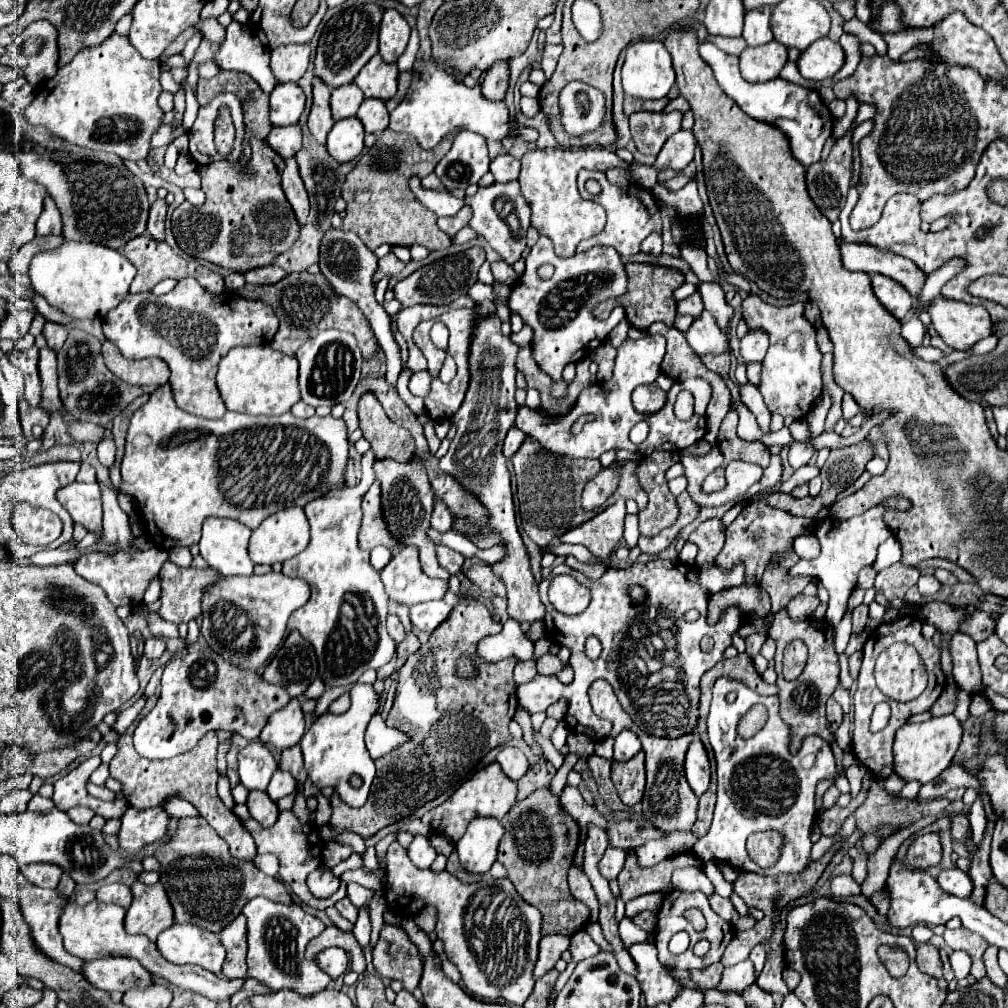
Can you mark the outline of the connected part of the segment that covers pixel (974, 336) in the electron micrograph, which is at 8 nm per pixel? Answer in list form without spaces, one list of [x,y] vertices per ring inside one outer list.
[[[938,296],[932,302],[932,306],[928,308],[928,314],[932,316],[932,324],[938,332],[938,336],[954,350],[970,350],[978,340],[992,334],[990,316],[984,310],[984,306],[970,306],[970,304],[962,304],[962,302],[956,302],[956,300],[942,300]]]

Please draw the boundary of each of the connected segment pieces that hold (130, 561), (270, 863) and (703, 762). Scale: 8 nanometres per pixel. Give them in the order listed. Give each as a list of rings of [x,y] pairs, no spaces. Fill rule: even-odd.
[[[154,546],[154,548],[138,550],[138,552],[136,550],[118,552],[114,556],[98,556],[98,554],[82,556],[82,560],[78,560],[73,567],[82,578],[86,578],[92,584],[98,584],[114,606],[136,608],[142,604],[142,596],[144,596],[148,584],[154,580],[154,576],[158,576],[158,572],[166,560],[168,560],[168,551]]]
[[[257,854],[254,865],[268,876],[275,877],[279,870],[279,862],[273,854]]]
[[[694,738],[686,752],[684,772],[686,772],[686,780],[688,780],[690,788],[694,790],[694,794],[702,796],[710,782],[710,762],[708,762],[706,748],[700,742],[700,738]]]

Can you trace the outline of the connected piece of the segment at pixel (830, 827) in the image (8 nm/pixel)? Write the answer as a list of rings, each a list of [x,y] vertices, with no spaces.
[[[862,786],[860,794],[854,796],[846,808],[838,808],[838,806],[834,806],[834,808],[822,812],[822,814],[818,816],[818,826],[820,826],[822,834],[824,834],[824,836],[836,836],[836,834],[842,830],[844,820],[846,820],[850,814],[854,814],[856,808],[860,808],[860,806],[864,804],[864,800],[866,800],[866,792],[868,792],[868,790]]]

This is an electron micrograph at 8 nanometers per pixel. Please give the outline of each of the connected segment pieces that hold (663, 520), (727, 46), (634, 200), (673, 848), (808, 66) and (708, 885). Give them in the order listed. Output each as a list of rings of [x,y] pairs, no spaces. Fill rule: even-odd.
[[[654,452],[636,468],[638,484],[648,494],[646,510],[638,512],[640,534],[654,536],[678,518],[678,508],[672,492],[668,490],[666,470],[678,462],[678,452]]]
[[[708,35],[706,41],[712,42],[726,54],[734,54],[734,56],[738,56],[746,48],[746,42],[742,38],[722,38],[722,36]]]
[[[582,170],[582,172],[578,174],[578,190],[580,190],[580,194],[582,194],[586,200],[594,200],[594,202],[602,204],[604,210],[606,210],[606,214],[608,214],[606,228],[604,228],[600,234],[596,234],[596,236],[592,236],[592,238],[588,238],[588,240],[582,240],[582,242],[578,244],[578,248],[576,248],[578,252],[590,250],[592,246],[612,246],[612,248],[616,248],[616,252],[618,252],[620,256],[632,256],[632,254],[638,254],[640,242],[642,242],[646,236],[650,236],[652,232],[662,234],[660,206],[658,206],[658,202],[654,200],[654,196],[652,196],[650,190],[646,190],[646,188],[642,188],[642,186],[640,186],[640,188],[638,188],[638,186],[628,186],[628,188],[616,186],[616,184],[610,184],[610,182],[606,180],[606,174],[604,174],[604,172],[590,172],[590,170]],[[590,178],[600,182],[602,194],[592,196],[592,194],[586,192],[584,184],[586,184],[586,180],[590,180]]]
[[[670,832],[670,836],[662,836],[662,838],[658,838],[658,840],[648,840],[648,842],[644,842],[642,846],[638,846],[638,848],[634,850],[634,854],[636,854],[640,866],[642,866],[642,864],[652,864],[652,866],[656,866],[660,860],[668,858],[670,854],[678,852],[678,850],[684,848],[684,846],[690,850],[696,840],[698,840],[698,838],[696,838],[692,832]]]
[[[830,38],[816,40],[796,60],[800,74],[816,82],[832,78],[842,68],[842,64],[844,64],[844,50],[840,48],[838,42],[832,42]]]
[[[688,866],[688,868],[674,870],[672,884],[674,884],[674,888],[682,888],[682,890],[688,890],[688,892],[700,890],[700,892],[704,892],[706,896],[716,894],[712,882],[710,882],[710,880],[706,878],[706,874],[704,874],[700,868],[696,868],[696,866]]]

